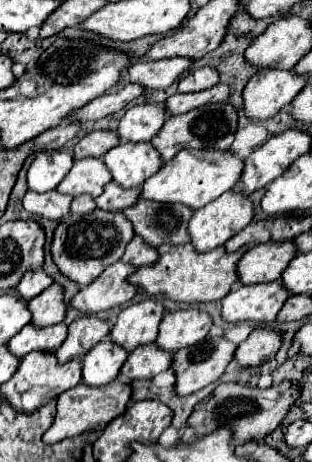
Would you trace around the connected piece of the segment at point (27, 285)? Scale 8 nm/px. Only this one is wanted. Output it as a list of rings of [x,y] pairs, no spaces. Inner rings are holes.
[[[36,269],[36,271],[26,271],[16,289],[24,301],[30,301],[44,289],[48,289],[52,283],[54,283],[52,277],[44,269]]]

